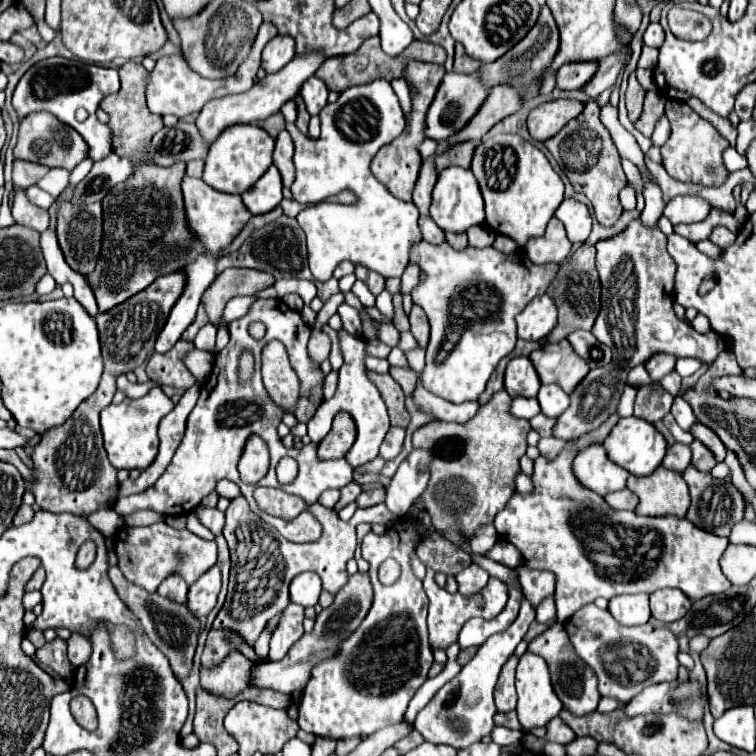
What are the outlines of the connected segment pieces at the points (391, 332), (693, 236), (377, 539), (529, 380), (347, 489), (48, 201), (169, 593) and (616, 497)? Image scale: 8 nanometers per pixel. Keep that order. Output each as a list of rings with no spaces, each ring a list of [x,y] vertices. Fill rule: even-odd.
[[[378,322],[378,328],[376,328],[376,336],[380,342],[388,344],[390,348],[394,348],[398,344],[398,330],[394,328],[394,324],[388,324],[388,322]]]
[[[712,210],[706,216],[706,220],[696,222],[696,224],[678,224],[678,226],[674,226],[674,232],[680,234],[680,236],[684,236],[684,238],[688,238],[688,240],[694,240],[696,242],[696,240],[708,238],[710,236],[710,230],[714,226],[718,226],[718,224],[722,224],[722,218],[718,218],[716,210]]]
[[[396,524],[386,534],[374,534],[368,532],[362,540],[362,558],[370,562],[370,580],[374,586],[374,602],[366,618],[362,620],[360,628],[352,632],[350,638],[342,642],[338,652],[332,658],[326,658],[318,662],[312,668],[310,680],[304,688],[304,696],[298,706],[298,724],[304,732],[310,732],[320,738],[350,738],[350,736],[370,736],[376,730],[396,724],[404,718],[404,712],[408,708],[408,702],[412,700],[414,692],[424,684],[428,678],[428,670],[434,662],[432,648],[428,642],[428,630],[426,630],[426,612],[428,612],[428,596],[422,588],[422,580],[418,580],[410,570],[410,554],[416,550],[420,542],[420,532],[416,524]],[[394,558],[400,568],[402,576],[396,584],[384,586],[378,580],[378,566],[386,560]]]
[[[512,358],[506,366],[506,374],[504,374],[504,390],[516,398],[516,396],[524,396],[524,398],[534,398],[538,394],[540,388],[540,378],[530,362],[530,358]]]
[[[350,482],[350,484],[348,484],[348,486],[344,486],[340,492],[342,492],[340,502],[338,502],[338,504],[336,504],[336,508],[334,508],[336,512],[338,512],[338,510],[342,510],[346,504],[354,502],[354,500],[356,500],[356,496],[362,492],[362,486],[360,486],[360,484],[356,484],[356,482]]]
[[[30,186],[30,188],[26,190],[26,194],[28,194],[30,202],[34,202],[36,206],[40,206],[40,208],[44,208],[44,210],[48,210],[48,208],[52,206],[52,202],[54,202],[54,196],[50,196],[48,192],[44,192],[44,190],[38,188],[38,186]]]
[[[172,574],[170,578],[166,578],[160,588],[158,588],[158,594],[168,598],[168,600],[174,600],[178,604],[186,604],[186,594],[188,594],[188,584],[178,576],[178,574]]]
[[[628,488],[618,490],[618,492],[610,492],[608,496],[604,496],[604,500],[614,510],[634,510],[638,504],[638,496],[634,492],[630,492]]]

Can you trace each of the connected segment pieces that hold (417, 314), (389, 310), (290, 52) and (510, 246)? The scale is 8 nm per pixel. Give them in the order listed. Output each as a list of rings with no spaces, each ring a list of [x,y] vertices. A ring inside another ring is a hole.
[[[412,306],[412,312],[410,312],[410,332],[414,334],[416,342],[422,348],[428,346],[430,326],[428,326],[428,318],[426,318],[426,314],[424,314],[424,310],[420,306]]]
[[[384,290],[382,294],[376,296],[376,308],[380,310],[382,316],[386,316],[388,320],[394,318],[394,308],[392,308],[392,294],[388,290]]]
[[[274,36],[268,46],[264,48],[264,70],[268,74],[274,74],[282,70],[292,58],[296,56],[294,52],[294,38],[290,36]]]
[[[496,236],[496,240],[494,240],[494,244],[492,244],[498,252],[502,252],[502,254],[512,254],[512,252],[516,252],[518,250],[518,244],[512,240],[512,238],[506,238],[506,236]]]

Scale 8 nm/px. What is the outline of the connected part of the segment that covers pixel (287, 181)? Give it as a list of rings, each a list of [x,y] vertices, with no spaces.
[[[282,130],[276,138],[276,150],[274,150],[274,166],[280,170],[282,174],[282,182],[286,188],[292,186],[294,182],[294,162],[292,162],[292,154],[294,154],[294,144],[292,138],[286,130]]]

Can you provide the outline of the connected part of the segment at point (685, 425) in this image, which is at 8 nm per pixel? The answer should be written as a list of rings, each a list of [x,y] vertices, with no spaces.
[[[680,395],[674,398],[670,412],[682,430],[690,430],[692,422],[696,422],[696,416],[694,416],[690,404]]]

